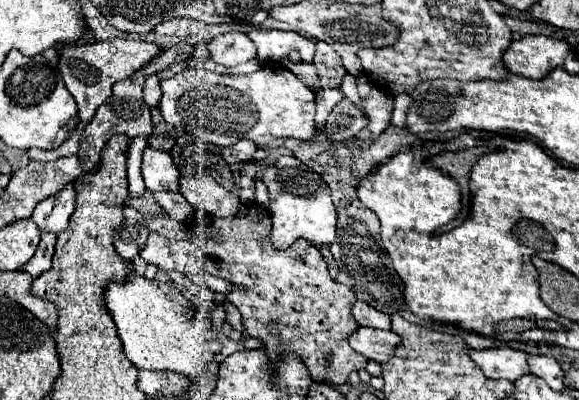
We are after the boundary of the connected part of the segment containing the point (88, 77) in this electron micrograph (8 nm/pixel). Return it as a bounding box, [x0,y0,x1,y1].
[28,40,162,162]

